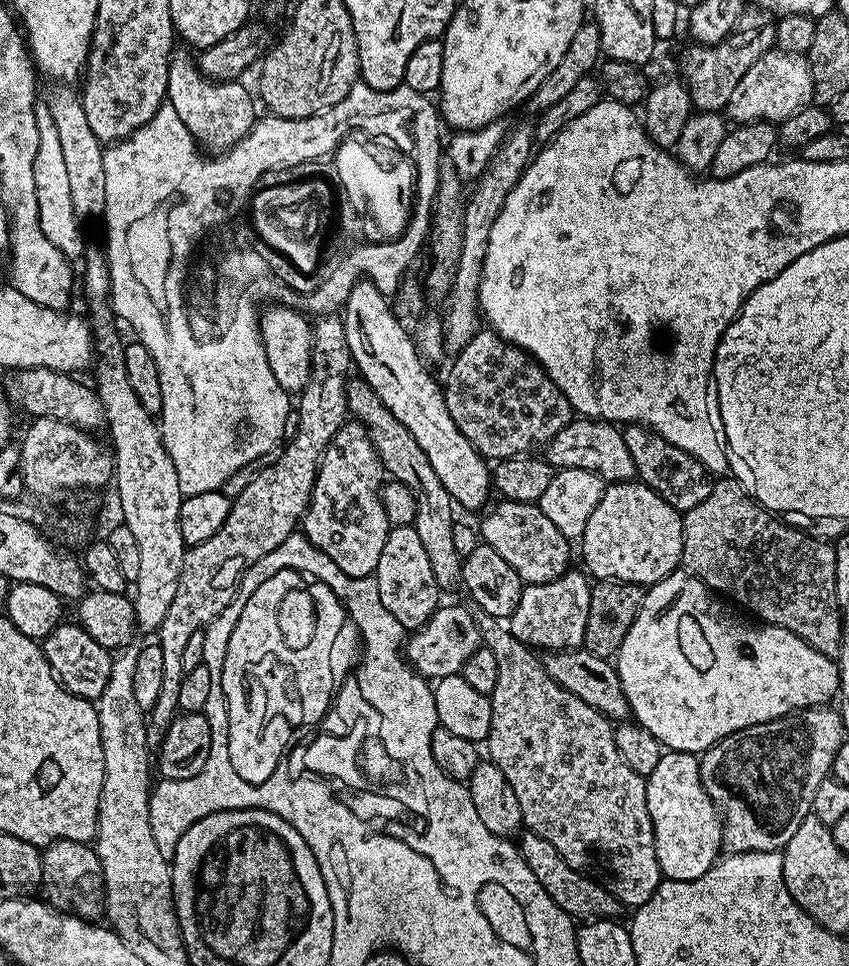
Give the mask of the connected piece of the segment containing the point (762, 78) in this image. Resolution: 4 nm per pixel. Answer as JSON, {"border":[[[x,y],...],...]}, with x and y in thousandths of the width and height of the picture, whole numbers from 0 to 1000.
{"border":[[[910,52],[893,60],[893,64],[879,72],[874,85],[869,85],[865,97],[860,97],[855,120],[863,129],[894,124],[918,126],[953,111],[958,107],[958,97],[959,81],[951,57]]]}

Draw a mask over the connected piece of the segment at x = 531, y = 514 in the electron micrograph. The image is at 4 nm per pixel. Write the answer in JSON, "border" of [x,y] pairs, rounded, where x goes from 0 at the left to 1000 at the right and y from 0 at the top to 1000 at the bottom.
{"border":[[[595,517],[588,521],[581,521],[569,531],[571,534],[563,541],[563,554],[569,562],[577,564],[603,587],[612,600],[618,605],[653,602],[653,598],[670,591],[675,564],[664,556],[662,549],[657,549],[657,545],[653,545],[653,540],[638,532],[635,521],[621,522]]]}

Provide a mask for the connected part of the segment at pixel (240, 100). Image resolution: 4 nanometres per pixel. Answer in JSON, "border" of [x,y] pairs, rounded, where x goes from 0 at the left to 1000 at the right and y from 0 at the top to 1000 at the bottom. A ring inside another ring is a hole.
{"border":[[[204,57],[198,64],[197,107],[205,110],[214,130],[224,135],[237,154],[250,159],[267,157],[300,130],[304,123],[303,105],[286,91],[283,85],[244,83],[237,77],[232,63],[221,58]]]}

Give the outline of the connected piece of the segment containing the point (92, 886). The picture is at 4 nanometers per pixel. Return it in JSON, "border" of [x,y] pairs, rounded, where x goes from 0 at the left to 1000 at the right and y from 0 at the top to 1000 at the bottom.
{"border":[[[62,870],[49,882],[49,928],[69,944],[81,944],[98,952],[117,953],[124,947],[120,892],[107,873]]]}

